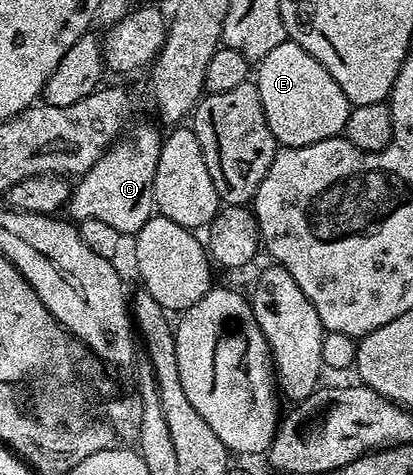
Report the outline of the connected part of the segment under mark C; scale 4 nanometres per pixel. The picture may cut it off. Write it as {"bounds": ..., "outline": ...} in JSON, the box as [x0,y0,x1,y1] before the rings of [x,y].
{"bounds":[65,125,163,235],"outline":[[[133,125],[122,136],[112,141],[110,147],[101,155],[101,159],[97,159],[97,163],[93,163],[93,167],[89,167],[89,171],[74,182],[71,199],[65,209],[66,212],[72,213],[70,216],[76,222],[85,219],[101,219],[101,223],[109,223],[109,227],[113,227],[113,231],[121,235],[127,235],[127,233],[134,235],[141,231],[141,227],[145,227],[145,223],[156,212],[153,179],[157,175],[157,159],[161,155],[163,137],[151,125]]]}

